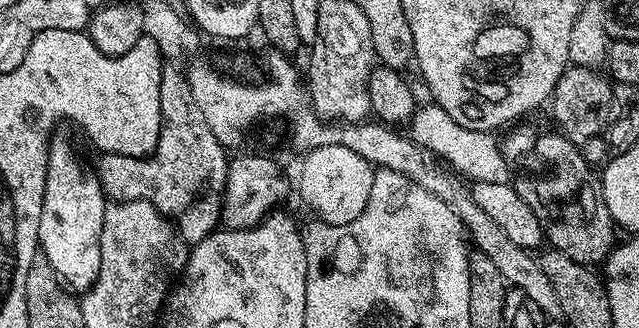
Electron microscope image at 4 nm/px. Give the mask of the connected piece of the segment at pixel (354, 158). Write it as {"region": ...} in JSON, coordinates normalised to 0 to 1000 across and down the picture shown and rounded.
{"region":[[[513,436],[491,460],[476,463],[471,512],[465,521],[462,582],[491,643],[495,665],[518,686],[543,686],[574,637],[574,601],[581,601],[585,506],[576,497],[562,466],[537,442]]]}

